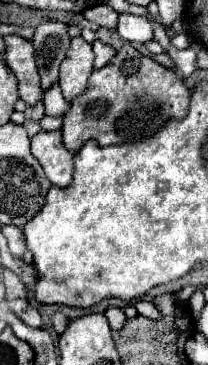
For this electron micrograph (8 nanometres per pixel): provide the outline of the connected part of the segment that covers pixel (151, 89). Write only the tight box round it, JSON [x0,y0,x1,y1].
[62,43,188,153]

